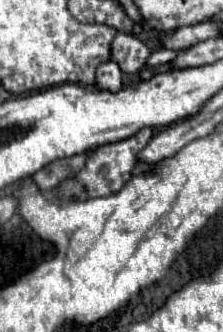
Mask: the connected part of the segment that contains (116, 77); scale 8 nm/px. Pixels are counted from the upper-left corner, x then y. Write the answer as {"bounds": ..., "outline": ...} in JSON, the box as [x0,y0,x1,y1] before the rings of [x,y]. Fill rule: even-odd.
{"bounds":[96,60,122,92],"outline":[[[108,60],[100,64],[100,68],[96,70],[96,86],[110,92],[118,92],[122,88],[122,70],[116,62]]]}

